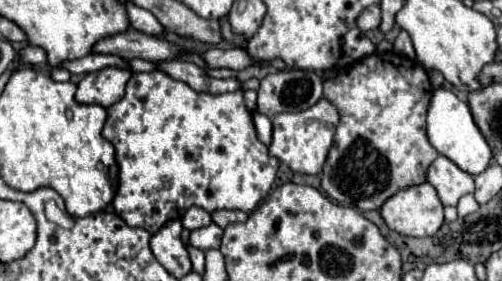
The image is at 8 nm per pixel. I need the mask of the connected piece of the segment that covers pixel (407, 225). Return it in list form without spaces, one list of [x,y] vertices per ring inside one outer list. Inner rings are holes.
[[[429,183],[397,191],[379,213],[389,229],[407,237],[429,237],[443,225],[443,205]]]

